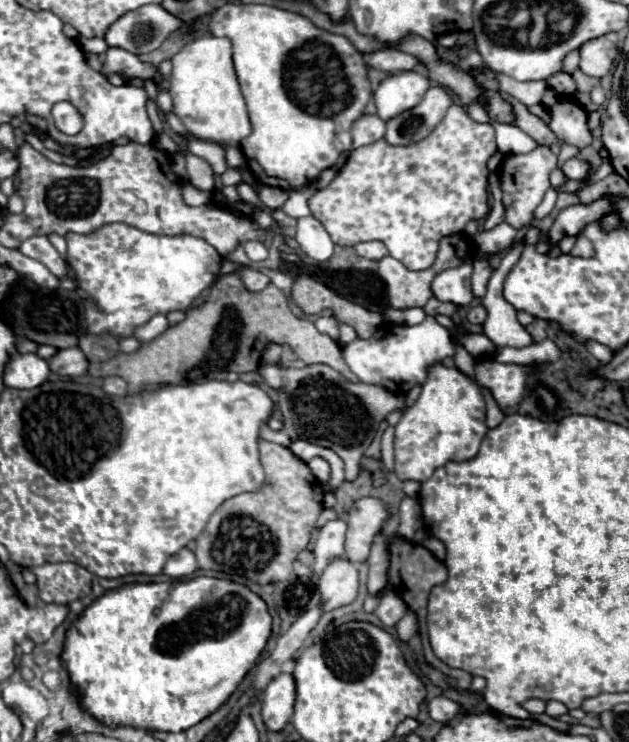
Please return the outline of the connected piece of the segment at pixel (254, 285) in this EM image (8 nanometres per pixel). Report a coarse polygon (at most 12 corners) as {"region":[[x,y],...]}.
{"region":[[242,268],[244,286],[260,292],[270,280],[266,274]]}

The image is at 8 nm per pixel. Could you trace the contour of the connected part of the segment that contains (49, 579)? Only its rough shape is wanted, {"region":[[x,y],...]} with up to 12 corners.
{"region":[[72,562],[30,568],[40,600],[70,604],[90,594],[92,574]]}

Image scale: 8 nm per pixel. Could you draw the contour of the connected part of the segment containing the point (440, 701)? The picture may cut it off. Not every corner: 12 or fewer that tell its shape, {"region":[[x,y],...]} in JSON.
{"region":[[444,696],[428,702],[428,714],[436,722],[456,716],[458,704]]}

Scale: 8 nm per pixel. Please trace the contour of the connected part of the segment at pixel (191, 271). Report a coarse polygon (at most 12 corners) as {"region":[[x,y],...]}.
{"region":[[128,224],[66,234],[86,332],[186,312],[222,262]]}

